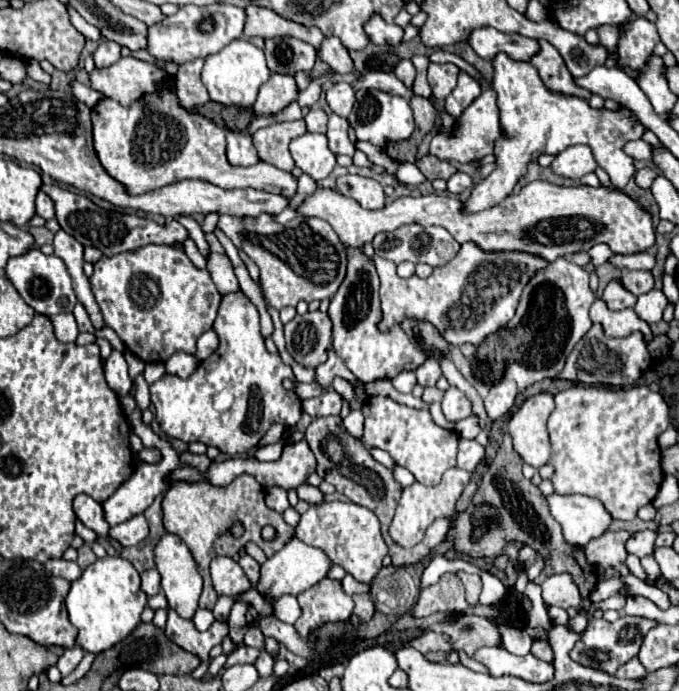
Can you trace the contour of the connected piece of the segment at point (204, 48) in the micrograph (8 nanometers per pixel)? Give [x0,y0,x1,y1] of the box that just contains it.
[147,4,245,66]

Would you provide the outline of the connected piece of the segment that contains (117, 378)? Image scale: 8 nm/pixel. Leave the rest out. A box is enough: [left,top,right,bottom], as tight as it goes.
[105,350,133,396]

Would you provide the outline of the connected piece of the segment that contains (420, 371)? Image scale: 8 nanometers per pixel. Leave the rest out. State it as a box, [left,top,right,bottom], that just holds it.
[415,358,441,386]

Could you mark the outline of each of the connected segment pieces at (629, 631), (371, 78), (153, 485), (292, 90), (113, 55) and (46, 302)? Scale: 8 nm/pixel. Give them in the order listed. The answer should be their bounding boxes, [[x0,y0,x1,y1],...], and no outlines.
[[569,616,659,674],[355,72,413,100],[103,410,203,526],[253,74,299,116],[93,40,121,68],[7,248,77,316]]

